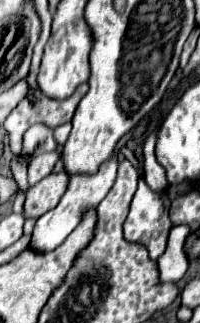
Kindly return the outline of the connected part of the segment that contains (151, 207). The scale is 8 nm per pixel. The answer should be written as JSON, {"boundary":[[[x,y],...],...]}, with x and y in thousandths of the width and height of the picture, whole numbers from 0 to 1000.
{"boundary":[[[705,542],[695,585],[655,622],[655,653],[615,697],[615,728],[625,746],[715,759],[765,808],[785,808],[835,765],[835,728],[855,709],[835,635],[845,616],[825,616],[815,598],[765,598]]]}

